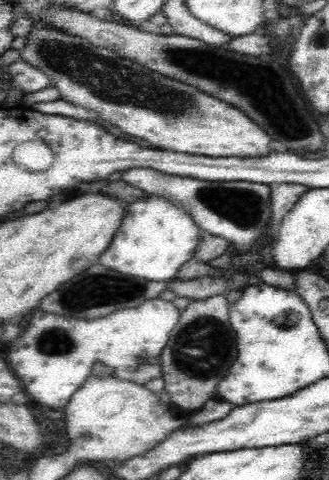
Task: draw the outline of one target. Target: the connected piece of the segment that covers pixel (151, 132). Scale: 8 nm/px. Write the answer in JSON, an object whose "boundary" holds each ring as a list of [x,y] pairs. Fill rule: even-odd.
{"boundary":[[[41,23],[31,25],[24,36],[28,40],[19,50],[21,61],[47,75],[49,85],[59,91],[59,98],[71,106],[93,113],[101,122],[107,122],[129,136],[149,141],[157,150],[171,150],[205,157],[259,157],[271,152],[271,137],[239,109],[187,84],[180,83],[141,67],[113,54],[109,49],[97,47],[83,38],[69,35]]]}

